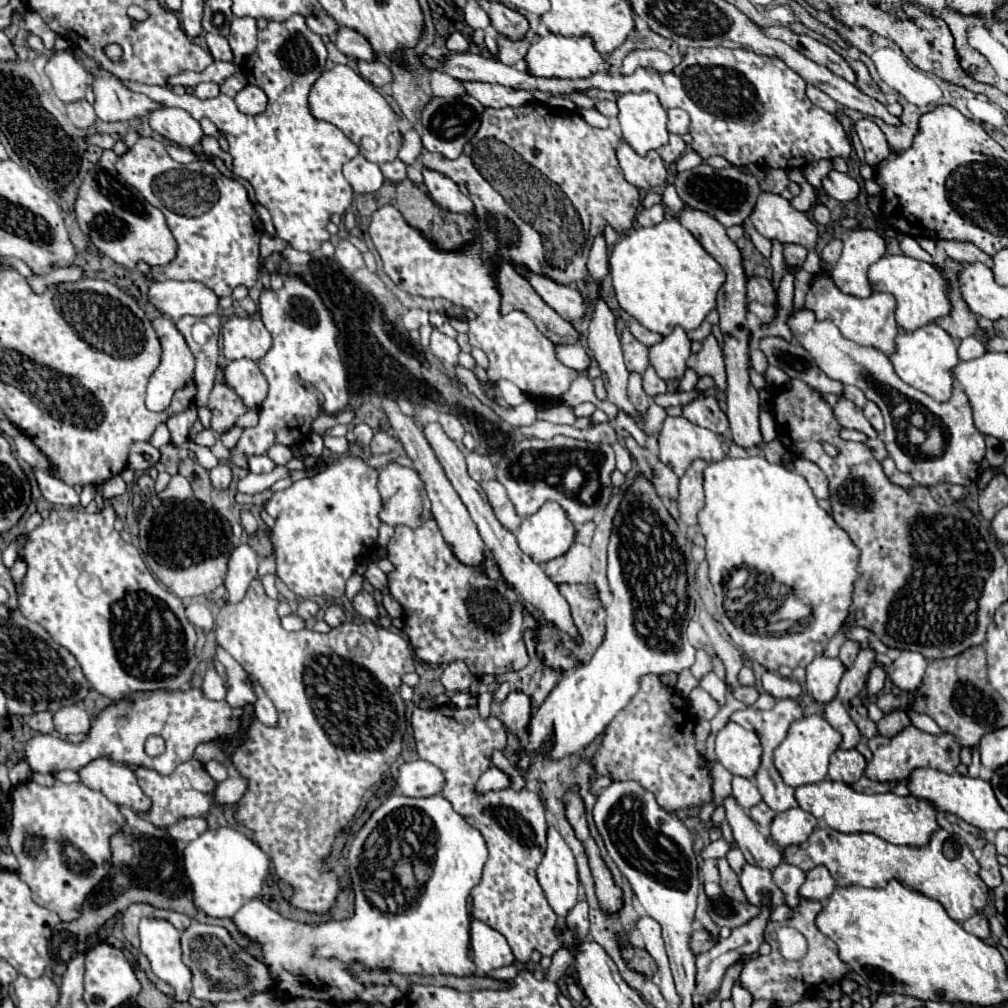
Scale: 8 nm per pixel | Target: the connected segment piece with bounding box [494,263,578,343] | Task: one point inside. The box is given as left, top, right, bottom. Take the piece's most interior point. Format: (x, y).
(516, 294)

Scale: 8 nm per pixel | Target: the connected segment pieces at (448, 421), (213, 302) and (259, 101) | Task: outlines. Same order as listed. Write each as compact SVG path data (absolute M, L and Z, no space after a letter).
M444 413L444 415L440 415L438 423L442 425L444 433L448 433L448 437L452 437L452 441L462 441L462 437L464 437L464 427L462 427L462 423L460 423L456 417Z
M154 281L148 287L148 301L172 321L178 321L182 315L202 317L218 311L218 297L196 281Z
M254 85L244 87L244 89L234 97L234 101L236 101L238 109L240 109L242 113L246 113L246 115L260 115L260 113L264 113L266 103L268 103L264 91L258 89L258 87L254 87Z

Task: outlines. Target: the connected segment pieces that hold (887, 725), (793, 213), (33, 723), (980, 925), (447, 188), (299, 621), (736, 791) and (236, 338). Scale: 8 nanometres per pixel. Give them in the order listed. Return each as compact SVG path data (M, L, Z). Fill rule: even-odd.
M892 711L884 719L878 721L878 733L884 737L894 737L902 729L906 729L908 725L910 725L910 719L904 711Z
M762 193L750 215L754 227L768 239L780 243L796 243L806 249L816 247L818 229L806 213L796 211L790 201L774 193Z
M50 711L34 713L34 715L28 719L28 725L30 725L34 731L40 731L40 733L52 733L52 731L54 731L52 713L50 713Z
M976 913L974 917L966 919L966 921L962 923L962 927L964 927L968 933L972 933L972 935L976 935L976 937L980 937L980 939L986 939L986 937L990 937L991 934L990 927L988 927L988 919L986 919L983 913Z
M422 169L422 175L424 175L424 185L426 185L432 201L436 201L442 209L448 209L450 213L474 217L474 205L472 205L470 197L462 195L458 185L452 179L448 179L442 173L430 171L430 169Z
M288 615L288 617L282 619L282 627L288 629L288 631L300 631L300 629L306 627L306 621L298 615Z
M732 785L732 795L744 809L752 809L762 801L756 785Z
M258 315L232 317L222 327L222 353L232 359L260 359L272 347L272 337Z

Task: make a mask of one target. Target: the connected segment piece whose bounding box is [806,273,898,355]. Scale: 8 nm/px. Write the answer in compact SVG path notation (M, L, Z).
M818 273L812 277L810 291L806 293L806 307L812 309L818 319L830 319L832 323L836 323L836 327L846 339L858 345L880 349L886 355L894 351L894 337L898 333L898 327L894 319L896 299L890 293L872 293L866 299L858 299L858 297L840 293L828 275Z

